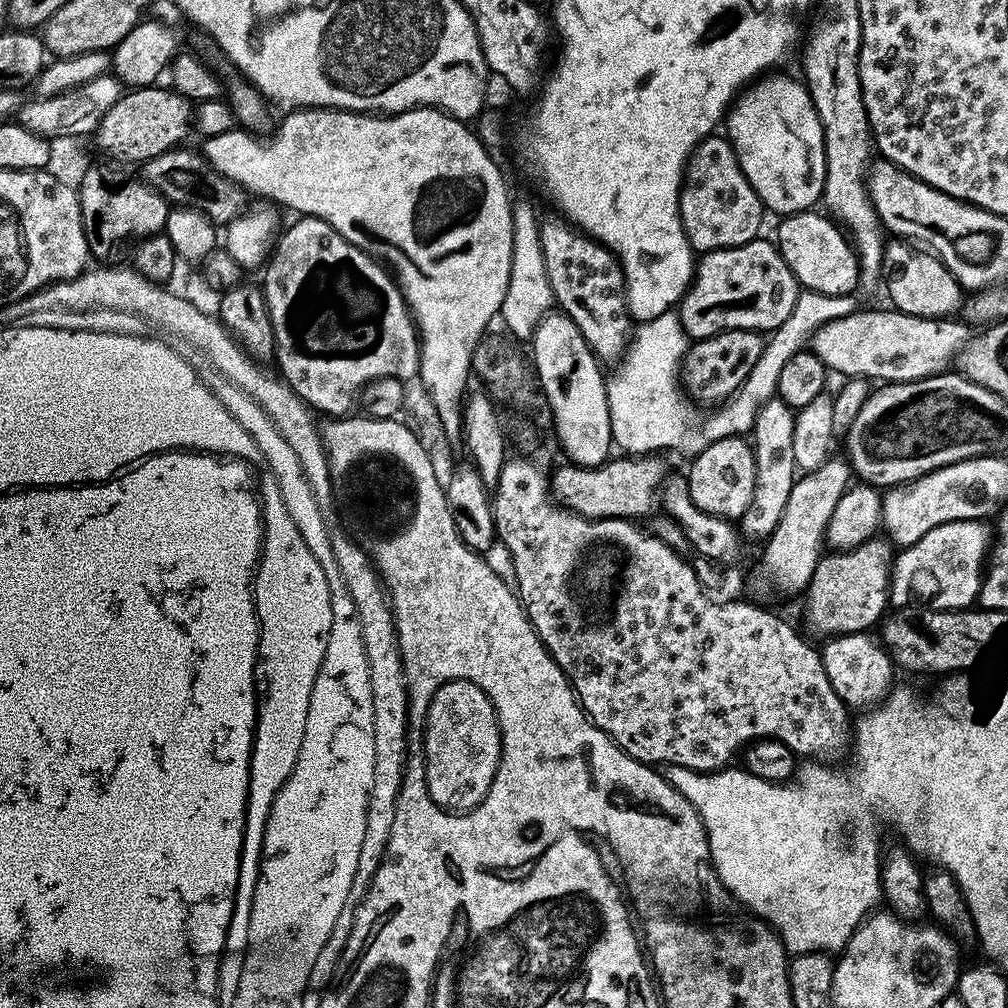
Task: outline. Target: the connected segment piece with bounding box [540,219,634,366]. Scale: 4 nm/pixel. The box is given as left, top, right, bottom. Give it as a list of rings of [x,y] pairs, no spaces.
[[[545,219],[540,224],[542,258],[545,259],[546,274],[552,287],[553,301],[558,305],[559,311],[571,318],[574,326],[578,326],[582,338],[586,338],[596,359],[605,365],[615,365],[628,351],[630,333],[634,328],[634,321],[628,314],[624,269],[611,248],[601,244],[598,240],[593,240],[587,234],[581,234],[575,227],[569,226],[567,223],[559,223],[555,224],[554,221]]]

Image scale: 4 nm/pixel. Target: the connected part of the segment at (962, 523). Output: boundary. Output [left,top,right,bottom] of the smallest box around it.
[889,520,992,611]

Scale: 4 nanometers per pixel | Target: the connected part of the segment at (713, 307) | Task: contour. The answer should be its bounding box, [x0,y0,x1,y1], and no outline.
[678,238,801,341]

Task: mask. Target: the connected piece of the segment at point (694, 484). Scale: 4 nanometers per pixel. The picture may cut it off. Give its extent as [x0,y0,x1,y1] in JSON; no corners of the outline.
[686,435,756,521]

